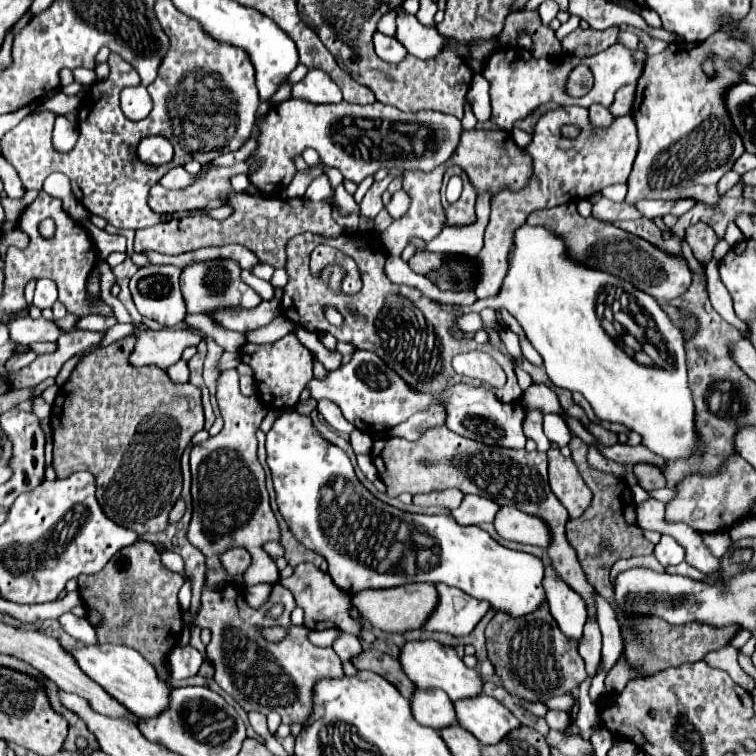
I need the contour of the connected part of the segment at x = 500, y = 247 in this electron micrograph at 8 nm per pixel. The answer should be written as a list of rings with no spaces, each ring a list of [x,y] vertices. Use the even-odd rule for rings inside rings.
[[[556,107],[546,111],[532,133],[532,141],[524,151],[532,157],[532,177],[520,191],[508,191],[502,189],[492,197],[492,213],[490,221],[486,225],[484,233],[484,247],[478,253],[478,265],[480,265],[480,279],[476,287],[476,297],[484,299],[494,293],[498,293],[502,279],[508,271],[508,251],[510,251],[510,239],[512,231],[518,229],[518,225],[524,225],[526,217],[532,211],[538,209],[550,209],[564,203],[572,203],[582,197],[592,197],[594,193],[600,193],[604,187],[614,183],[626,183],[632,163],[636,159],[636,149],[640,145],[636,123],[632,121],[632,115],[614,117],[616,121],[610,127],[594,129],[590,125],[588,109],[584,107]],[[572,123],[576,127],[582,127],[582,133],[576,139],[566,139],[560,133],[560,127]]]

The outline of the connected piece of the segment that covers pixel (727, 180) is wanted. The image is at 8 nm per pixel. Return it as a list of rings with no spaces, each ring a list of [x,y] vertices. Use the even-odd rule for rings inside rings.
[[[728,171],[720,181],[718,181],[718,193],[724,195],[728,189],[732,189],[736,183],[741,179],[741,175],[736,171]]]

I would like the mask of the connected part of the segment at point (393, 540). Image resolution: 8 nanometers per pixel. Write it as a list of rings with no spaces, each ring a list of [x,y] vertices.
[[[284,411],[278,415],[270,433],[266,435],[266,451],[266,463],[274,479],[278,511],[288,523],[290,533],[306,549],[312,549],[326,559],[334,585],[350,599],[364,589],[388,589],[426,581],[454,585],[468,595],[490,601],[492,607],[506,611],[512,617],[528,615],[546,601],[542,589],[544,563],[538,557],[506,549],[480,527],[458,525],[452,515],[406,513],[388,503],[382,503],[358,481],[348,455],[322,437],[310,415],[300,415],[298,411]]]

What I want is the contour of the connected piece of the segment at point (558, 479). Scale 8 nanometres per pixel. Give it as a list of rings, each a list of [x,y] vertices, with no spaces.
[[[556,447],[556,453],[550,453],[548,473],[550,473],[552,493],[568,509],[570,519],[580,517],[588,509],[588,505],[590,505],[592,493],[586,487],[584,479],[580,477],[572,457],[564,457],[560,453],[560,449]]]

